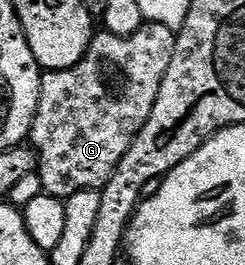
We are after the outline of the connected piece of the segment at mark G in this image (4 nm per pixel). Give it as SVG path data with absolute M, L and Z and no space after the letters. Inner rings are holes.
M146 23L137 33L129 37L119 37L107 31L100 31L93 36L86 55L74 67L48 71L41 76L40 98L38 99L38 107L36 108L36 118L32 121L30 145L36 154L38 172L42 179L44 193L47 194L47 196L67 199L67 197L74 195L78 191L86 191L87 189L99 191L103 189L106 182L114 175L114 171L118 167L118 163L126 155L126 151L130 151L134 139L140 134L144 124L150 119L150 111L154 111L154 103L158 99L158 91L162 87L162 79L166 79L166 71L170 67L170 59L174 55L175 46L176 33L173 29L165 25Z

